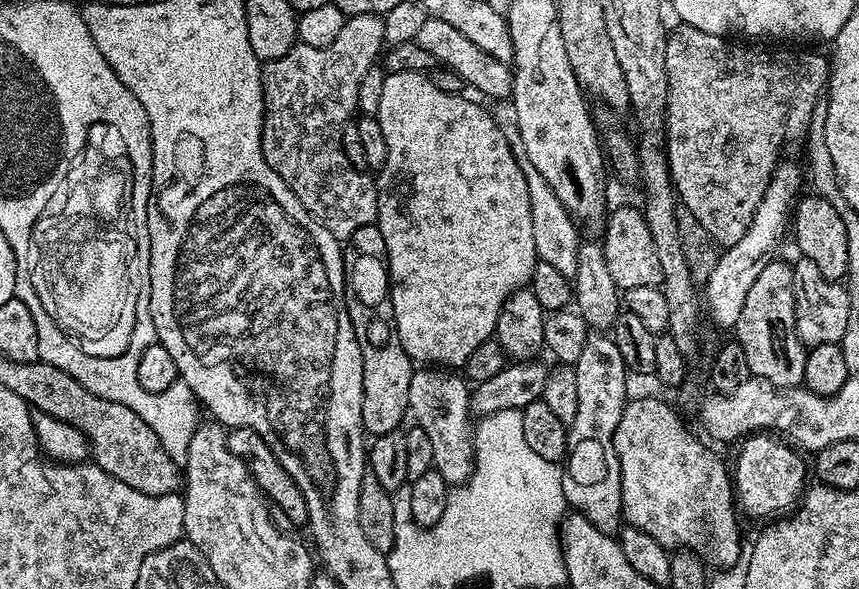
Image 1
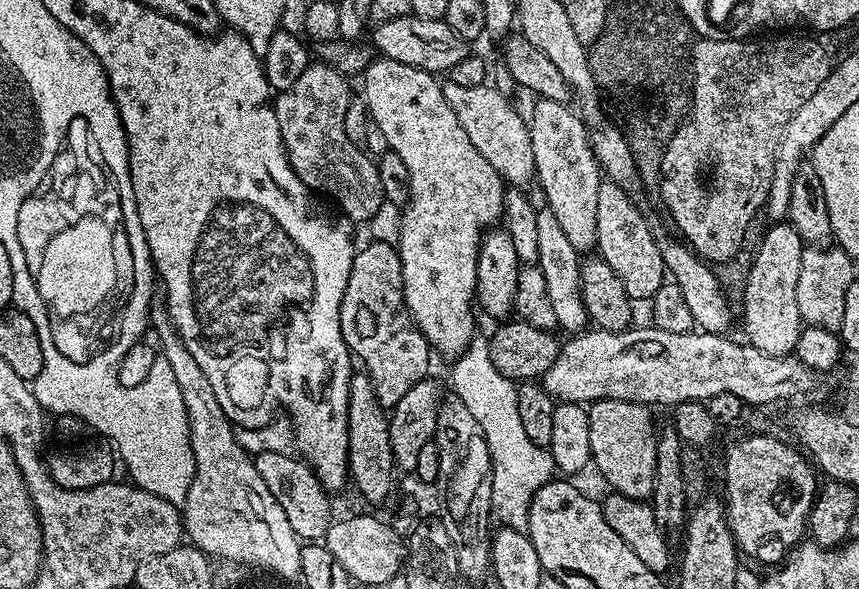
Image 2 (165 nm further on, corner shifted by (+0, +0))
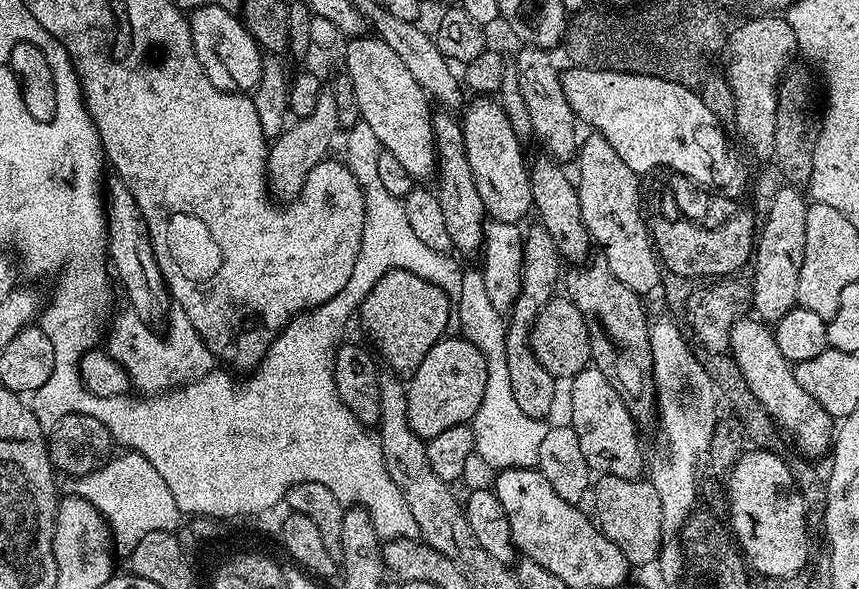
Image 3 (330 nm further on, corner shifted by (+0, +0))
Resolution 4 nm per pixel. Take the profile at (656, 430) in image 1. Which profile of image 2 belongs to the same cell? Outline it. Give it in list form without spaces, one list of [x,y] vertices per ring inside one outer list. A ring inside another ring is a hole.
[[[598,400],[587,405],[590,422],[591,463],[596,464],[600,476],[611,491],[620,492],[635,500],[651,497],[656,469],[657,425],[652,425],[652,416],[642,404],[621,400]]]

